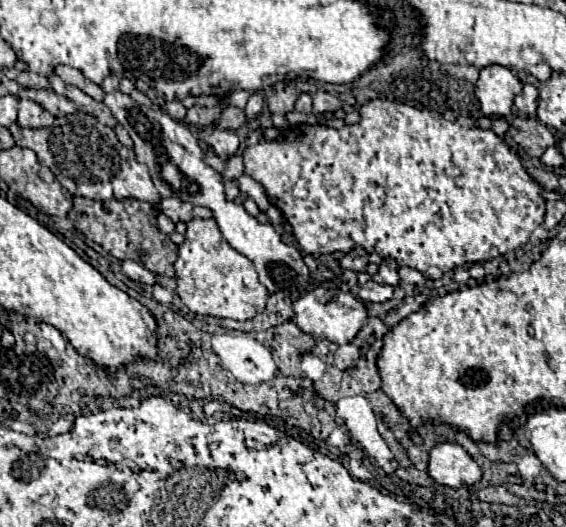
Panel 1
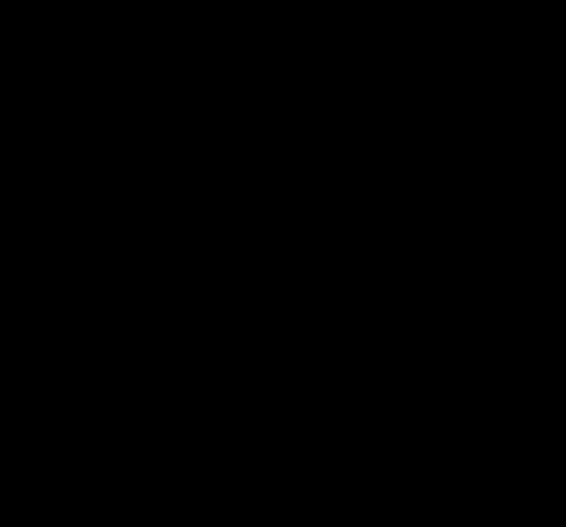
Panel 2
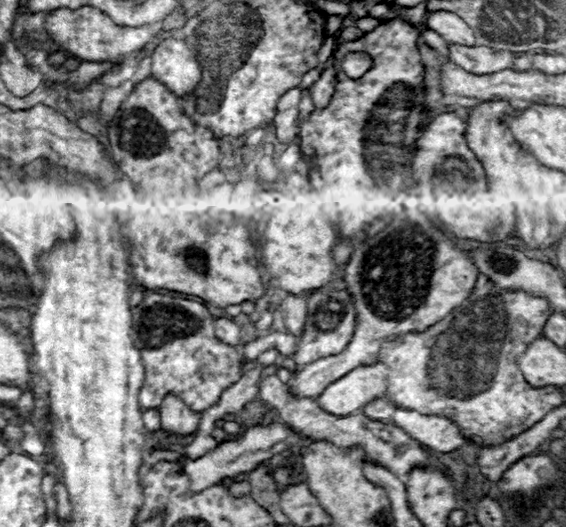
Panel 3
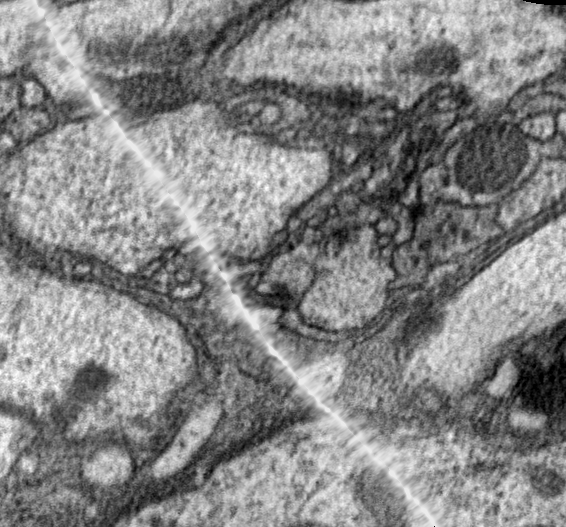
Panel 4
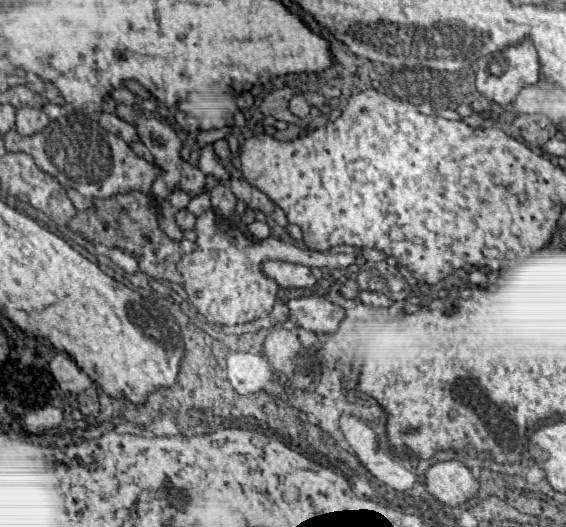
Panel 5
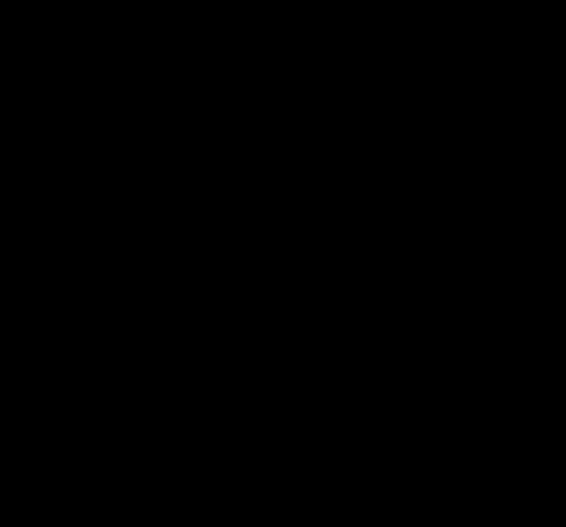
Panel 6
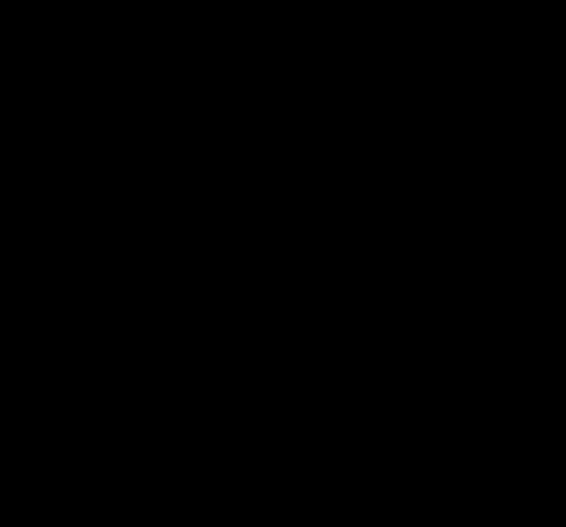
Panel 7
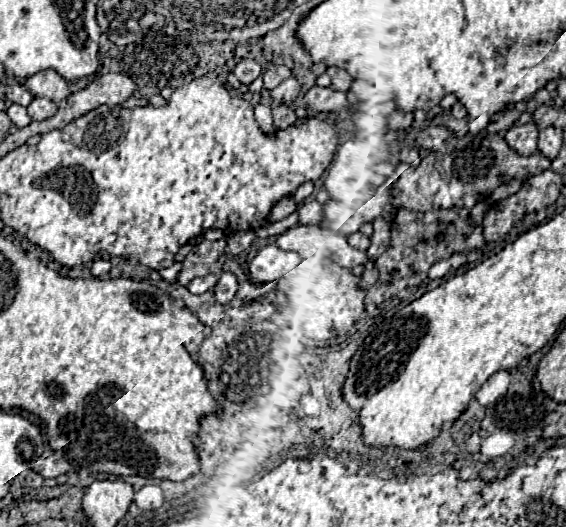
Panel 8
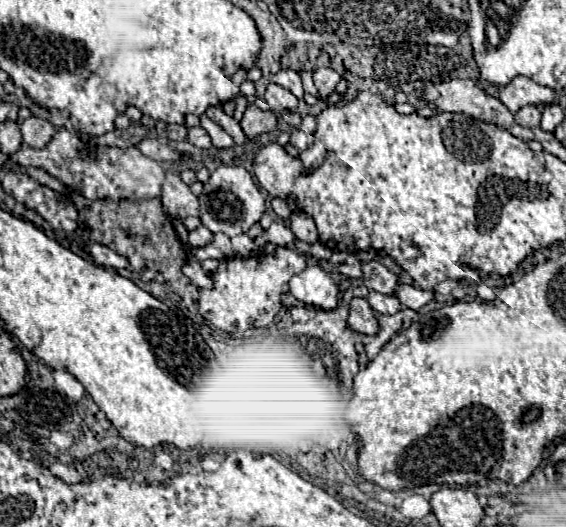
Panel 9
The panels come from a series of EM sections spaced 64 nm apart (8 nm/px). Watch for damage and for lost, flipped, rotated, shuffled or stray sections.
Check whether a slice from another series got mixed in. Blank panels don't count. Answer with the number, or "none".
3

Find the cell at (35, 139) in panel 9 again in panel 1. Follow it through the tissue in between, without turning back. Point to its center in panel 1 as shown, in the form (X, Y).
(32, 115)

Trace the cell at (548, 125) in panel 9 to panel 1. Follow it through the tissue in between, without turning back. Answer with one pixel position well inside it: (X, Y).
(552, 158)

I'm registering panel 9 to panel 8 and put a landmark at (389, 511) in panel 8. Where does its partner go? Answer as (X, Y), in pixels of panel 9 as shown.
(171, 503)

